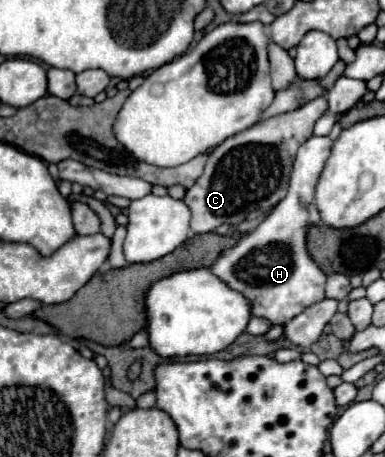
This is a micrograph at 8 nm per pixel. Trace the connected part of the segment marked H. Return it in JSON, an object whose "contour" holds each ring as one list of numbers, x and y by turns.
{"contour":[[311,136,297,152,287,196,273,208,265,222,261,222,253,232,245,234,239,244,223,252,211,268,213,274,251,300,253,316,267,318,273,324,287,324,287,320,325,298,325,274,311,260,305,238,309,226,307,204,313,202,315,184,329,150,329,136]]}

